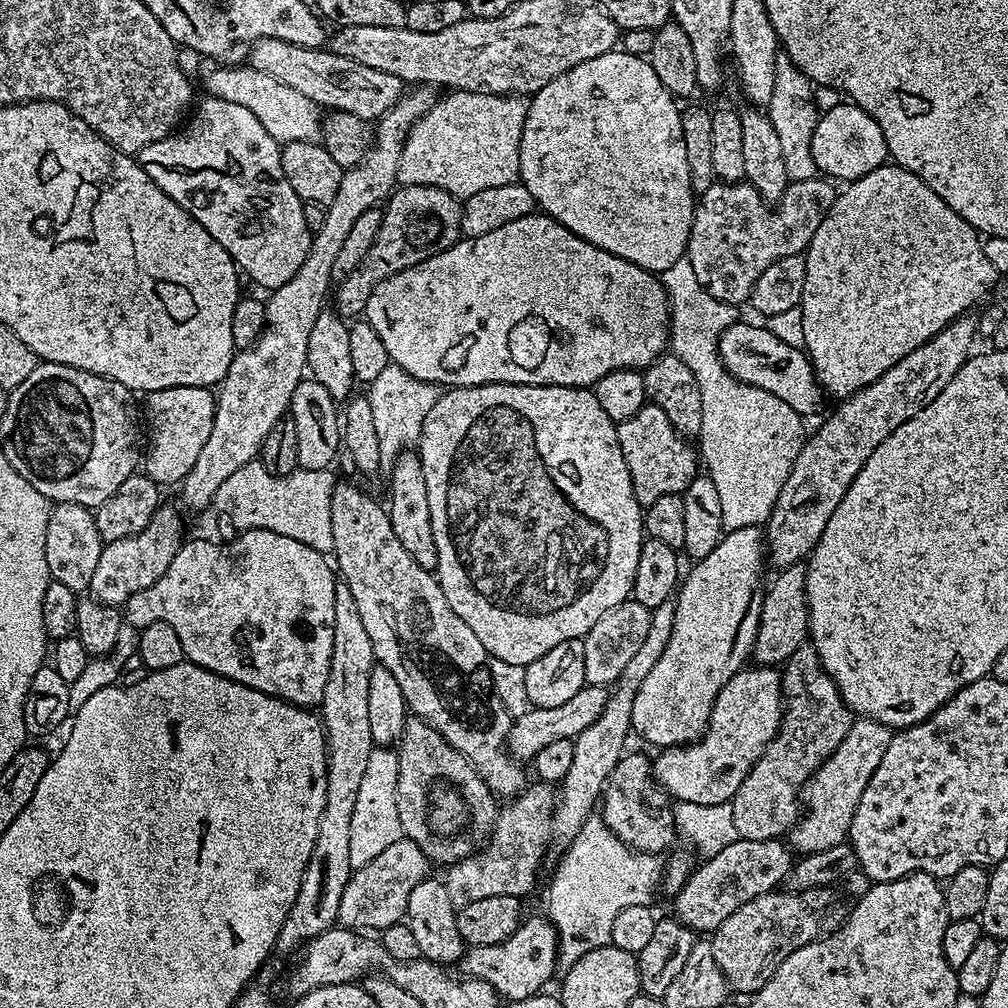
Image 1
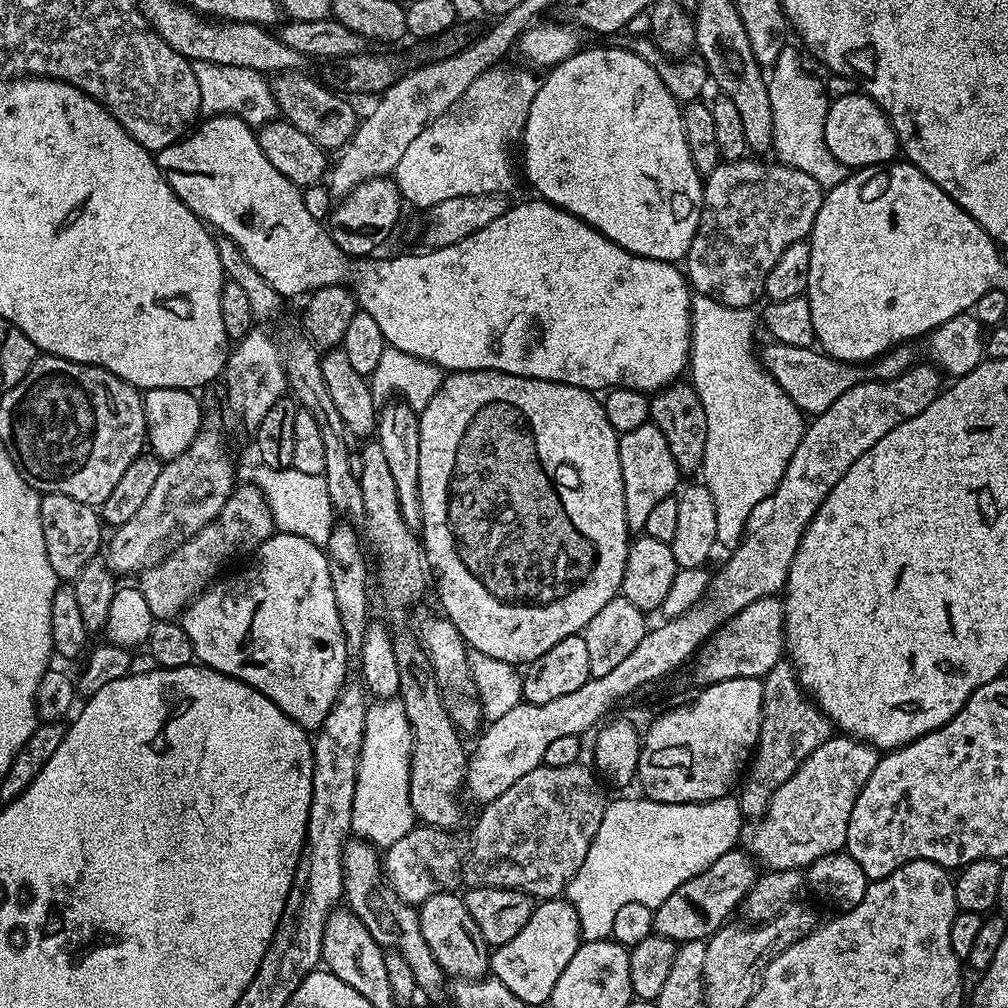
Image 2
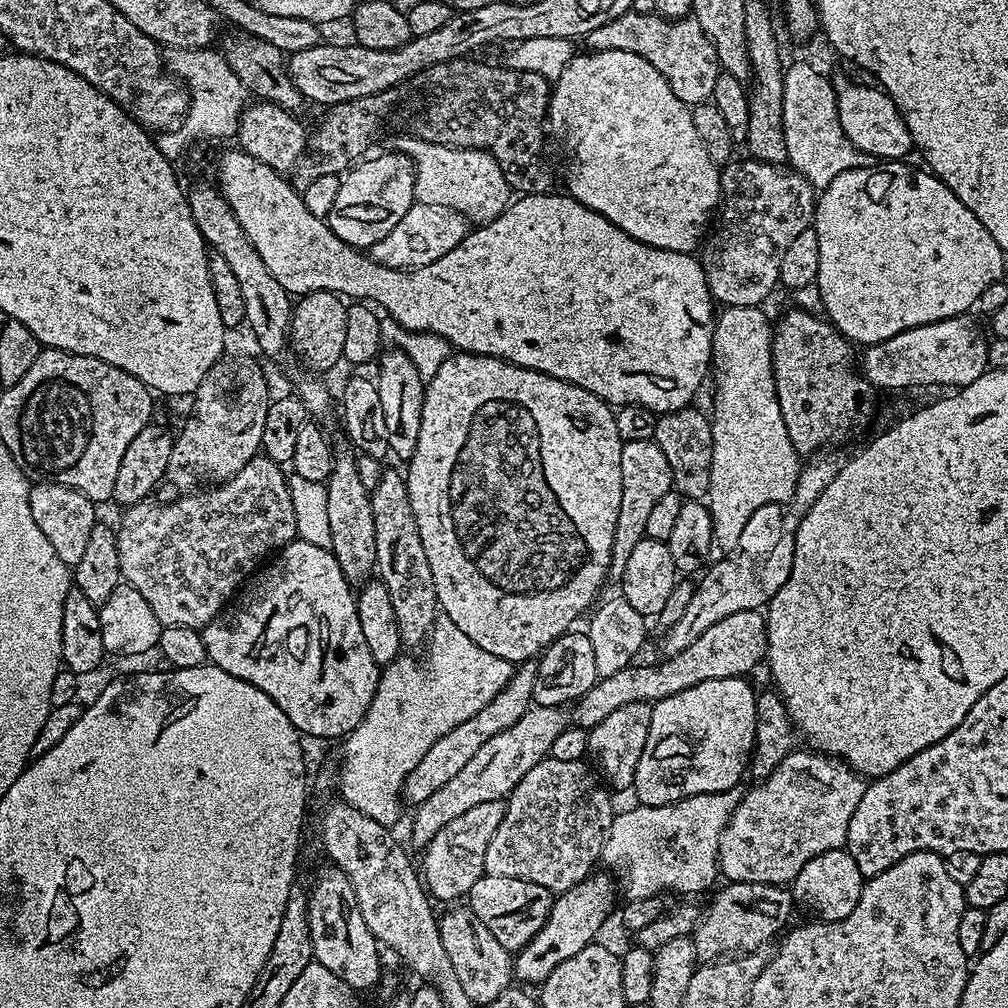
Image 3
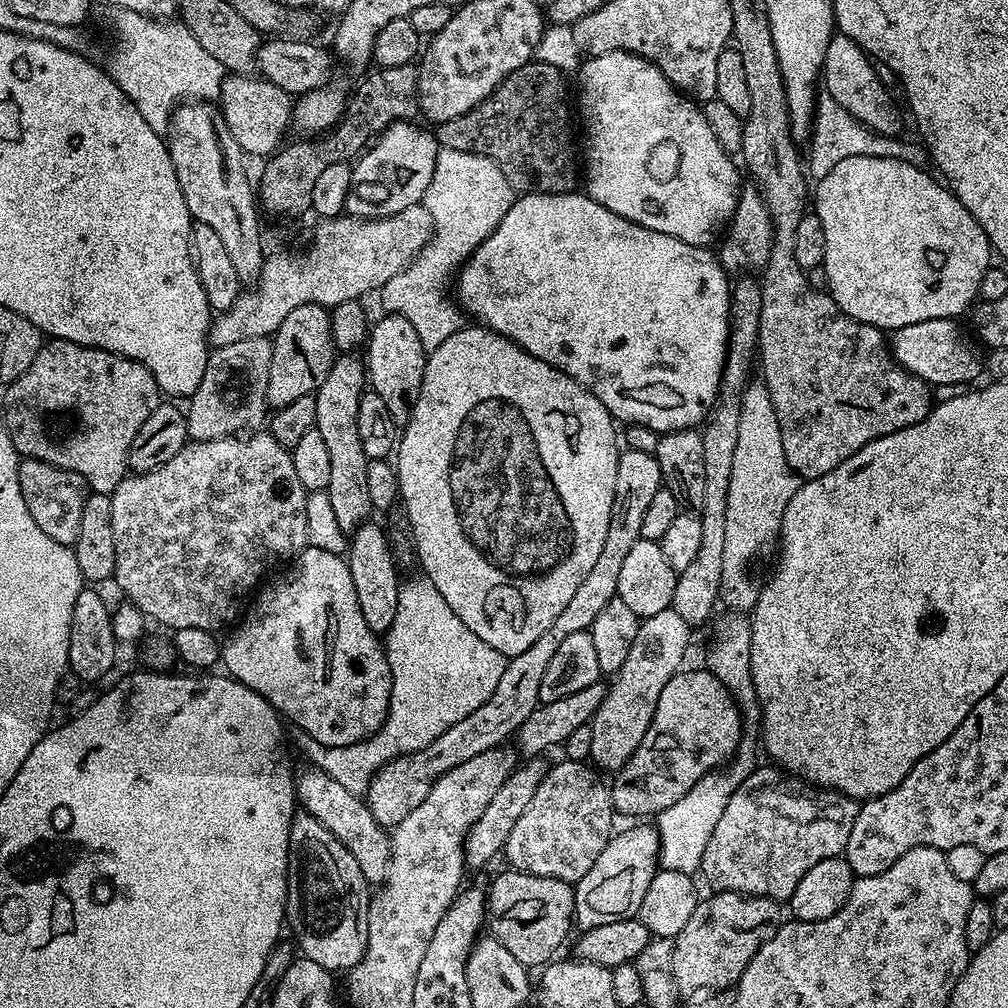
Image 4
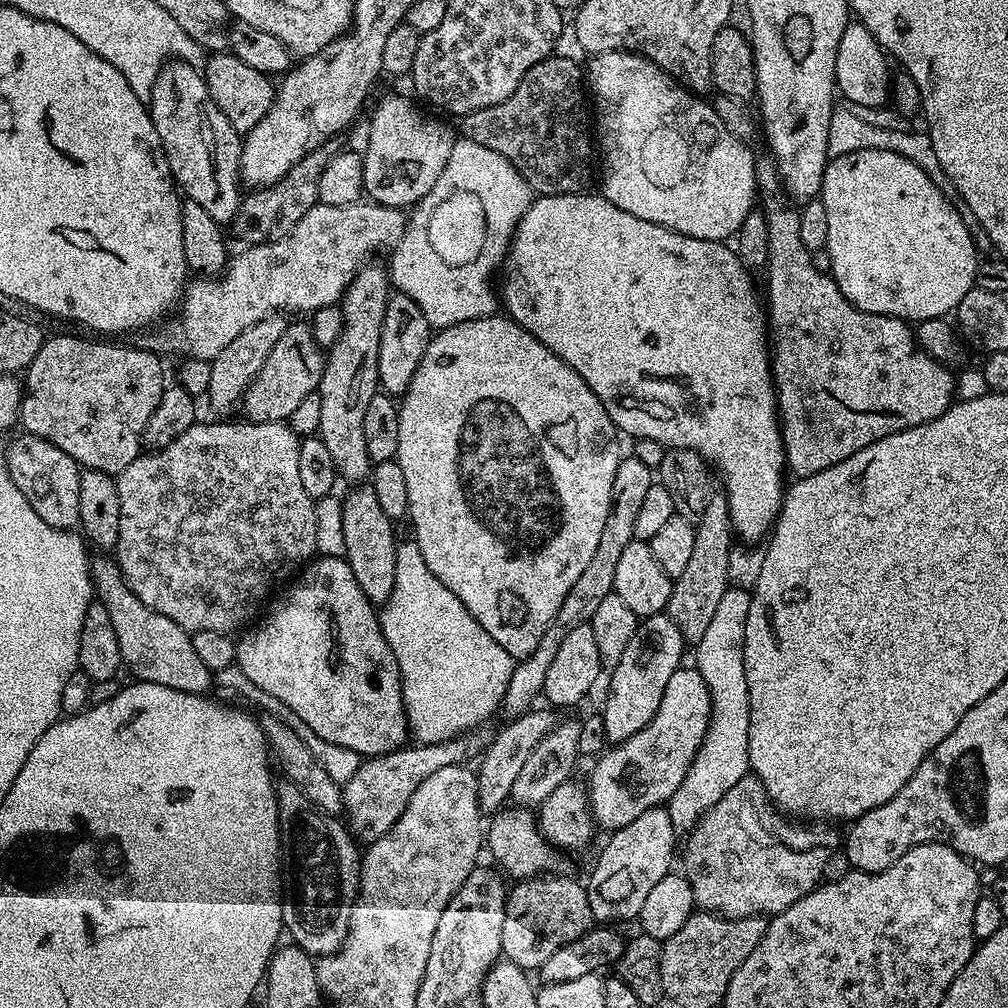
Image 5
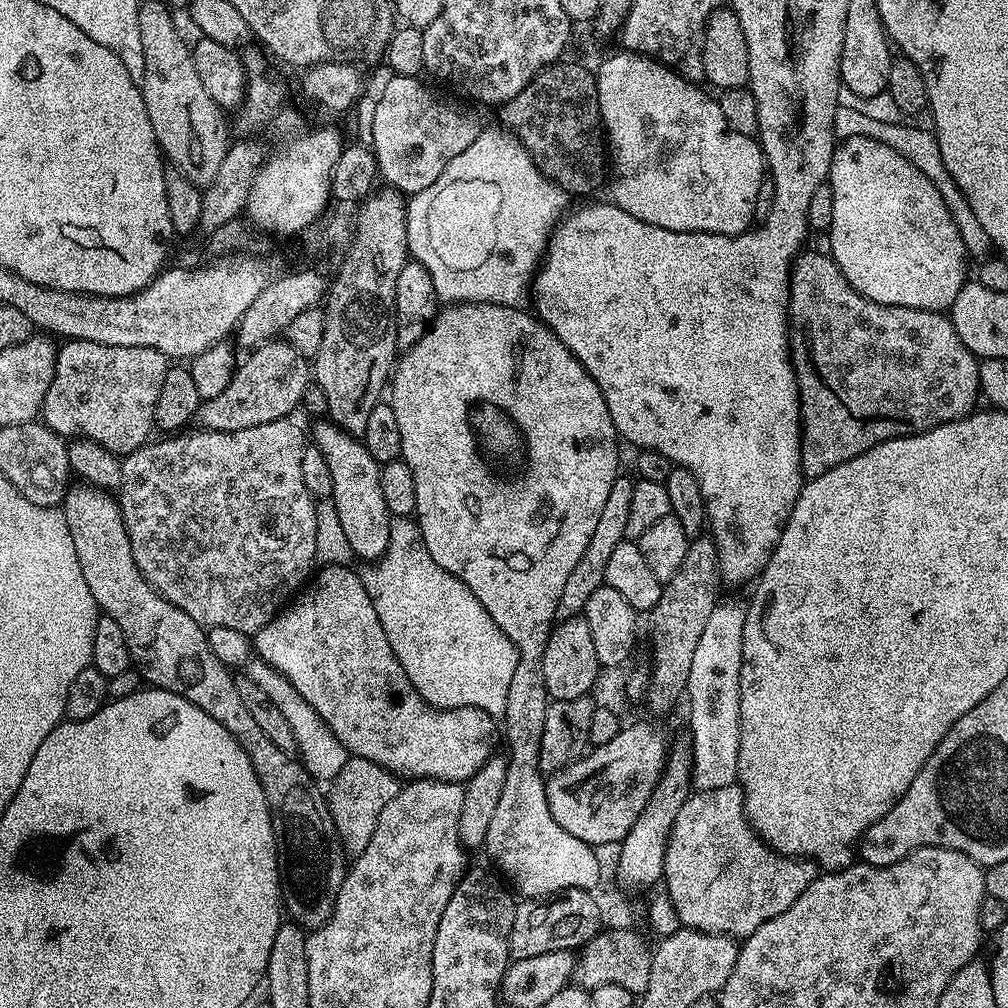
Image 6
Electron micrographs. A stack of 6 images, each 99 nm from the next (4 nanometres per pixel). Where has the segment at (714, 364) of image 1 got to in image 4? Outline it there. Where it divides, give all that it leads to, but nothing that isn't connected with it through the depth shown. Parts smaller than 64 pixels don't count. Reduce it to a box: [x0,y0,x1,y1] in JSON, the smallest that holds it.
[719,382,801,614]

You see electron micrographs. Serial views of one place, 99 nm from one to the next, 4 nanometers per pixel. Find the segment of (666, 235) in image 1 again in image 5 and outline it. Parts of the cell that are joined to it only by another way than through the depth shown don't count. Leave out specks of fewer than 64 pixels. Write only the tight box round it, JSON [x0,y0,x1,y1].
[586,52,758,242]

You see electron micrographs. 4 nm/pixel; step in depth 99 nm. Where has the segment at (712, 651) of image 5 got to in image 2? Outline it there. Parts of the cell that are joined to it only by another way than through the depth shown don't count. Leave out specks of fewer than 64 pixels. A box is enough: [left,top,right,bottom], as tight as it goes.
[565,794,746,940]

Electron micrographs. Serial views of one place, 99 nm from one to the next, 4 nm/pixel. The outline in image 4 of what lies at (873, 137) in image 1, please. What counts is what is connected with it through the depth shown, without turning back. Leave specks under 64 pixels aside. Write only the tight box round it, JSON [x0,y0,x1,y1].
[822,35,904,136]

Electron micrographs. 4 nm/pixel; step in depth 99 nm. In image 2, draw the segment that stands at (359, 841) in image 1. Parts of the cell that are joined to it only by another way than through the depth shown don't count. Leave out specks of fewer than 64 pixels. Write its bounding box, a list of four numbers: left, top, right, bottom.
[352,698,417,850]

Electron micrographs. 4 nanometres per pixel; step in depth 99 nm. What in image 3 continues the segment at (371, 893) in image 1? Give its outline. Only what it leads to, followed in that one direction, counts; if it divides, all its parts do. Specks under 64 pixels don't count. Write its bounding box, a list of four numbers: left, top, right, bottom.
[418,800,504,901]

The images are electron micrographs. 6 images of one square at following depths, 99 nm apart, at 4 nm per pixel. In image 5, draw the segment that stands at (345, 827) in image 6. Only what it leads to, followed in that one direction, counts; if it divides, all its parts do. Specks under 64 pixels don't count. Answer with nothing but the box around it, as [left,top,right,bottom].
[342,730,489,846]

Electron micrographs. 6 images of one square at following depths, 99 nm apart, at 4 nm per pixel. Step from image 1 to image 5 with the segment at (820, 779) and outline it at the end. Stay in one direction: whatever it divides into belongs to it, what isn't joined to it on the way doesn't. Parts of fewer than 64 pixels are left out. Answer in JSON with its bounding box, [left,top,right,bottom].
[682,774,842,920]

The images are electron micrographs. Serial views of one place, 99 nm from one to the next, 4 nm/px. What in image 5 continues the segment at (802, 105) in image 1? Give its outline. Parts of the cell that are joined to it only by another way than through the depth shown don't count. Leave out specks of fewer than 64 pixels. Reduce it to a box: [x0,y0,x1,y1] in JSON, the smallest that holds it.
[829,106,953,194]

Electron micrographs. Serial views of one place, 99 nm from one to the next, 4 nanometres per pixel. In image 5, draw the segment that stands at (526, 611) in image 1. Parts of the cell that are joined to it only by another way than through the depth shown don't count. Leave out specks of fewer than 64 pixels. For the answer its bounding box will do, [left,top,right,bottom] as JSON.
[394,314,622,661]

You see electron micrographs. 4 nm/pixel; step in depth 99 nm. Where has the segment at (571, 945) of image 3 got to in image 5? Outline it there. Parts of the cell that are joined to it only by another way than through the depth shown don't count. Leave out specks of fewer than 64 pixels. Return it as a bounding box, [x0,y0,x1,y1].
[586,806,678,922]

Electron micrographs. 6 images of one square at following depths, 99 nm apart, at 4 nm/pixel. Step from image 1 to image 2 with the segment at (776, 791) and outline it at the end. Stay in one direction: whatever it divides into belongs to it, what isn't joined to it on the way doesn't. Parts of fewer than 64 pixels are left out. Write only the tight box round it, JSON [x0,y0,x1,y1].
[738,660,834,818]

